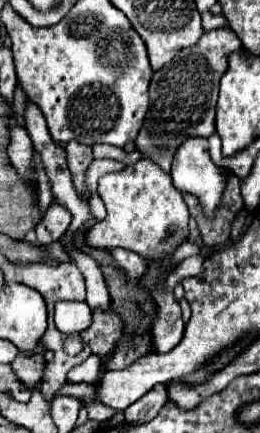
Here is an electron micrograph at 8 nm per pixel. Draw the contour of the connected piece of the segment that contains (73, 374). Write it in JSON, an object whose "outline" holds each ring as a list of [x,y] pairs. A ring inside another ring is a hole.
{"outline":[[[90,356],[86,358],[82,364],[74,366],[68,374],[66,374],[66,382],[68,384],[96,384],[98,376],[100,376],[100,360],[98,356]]]}

